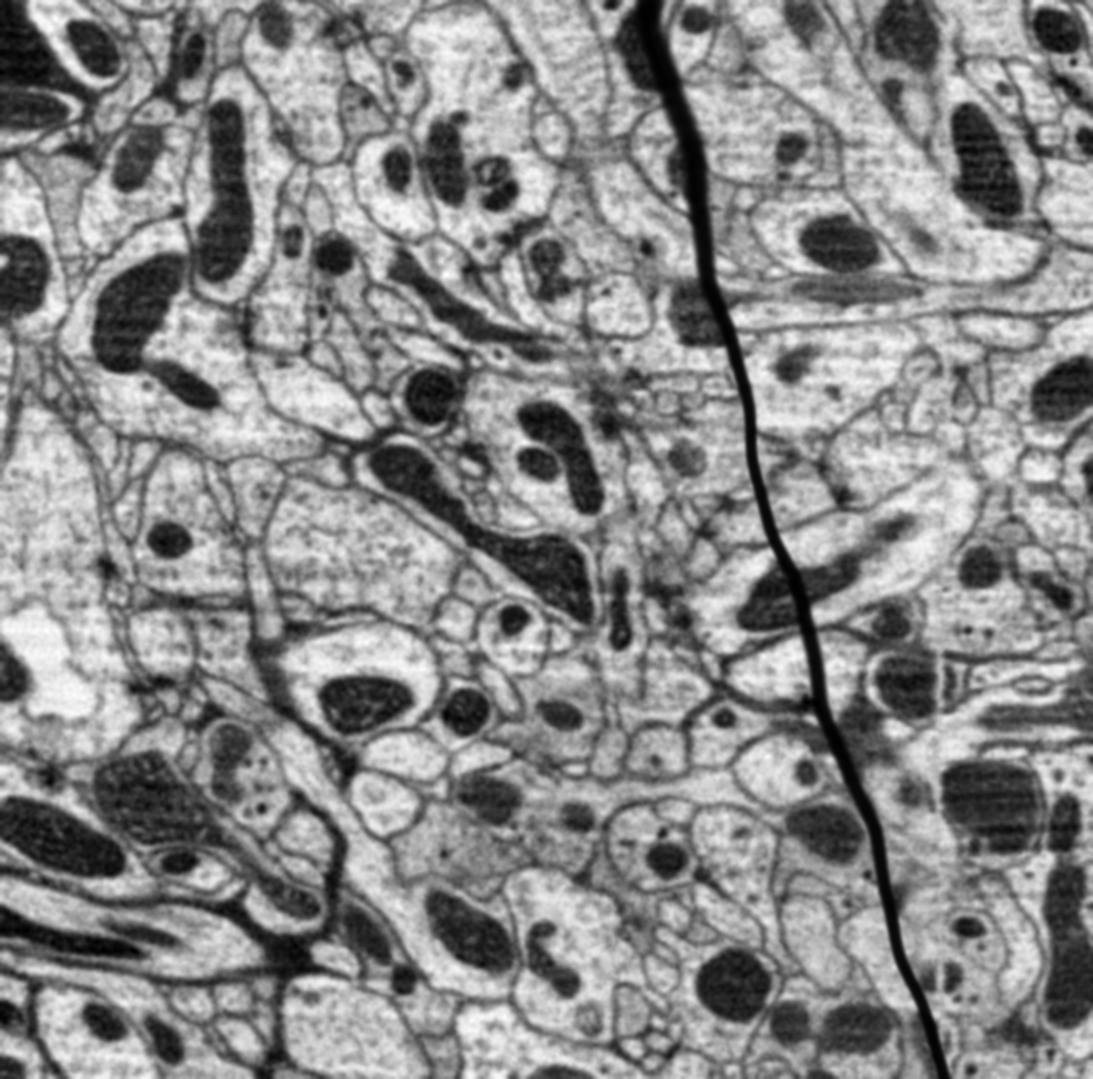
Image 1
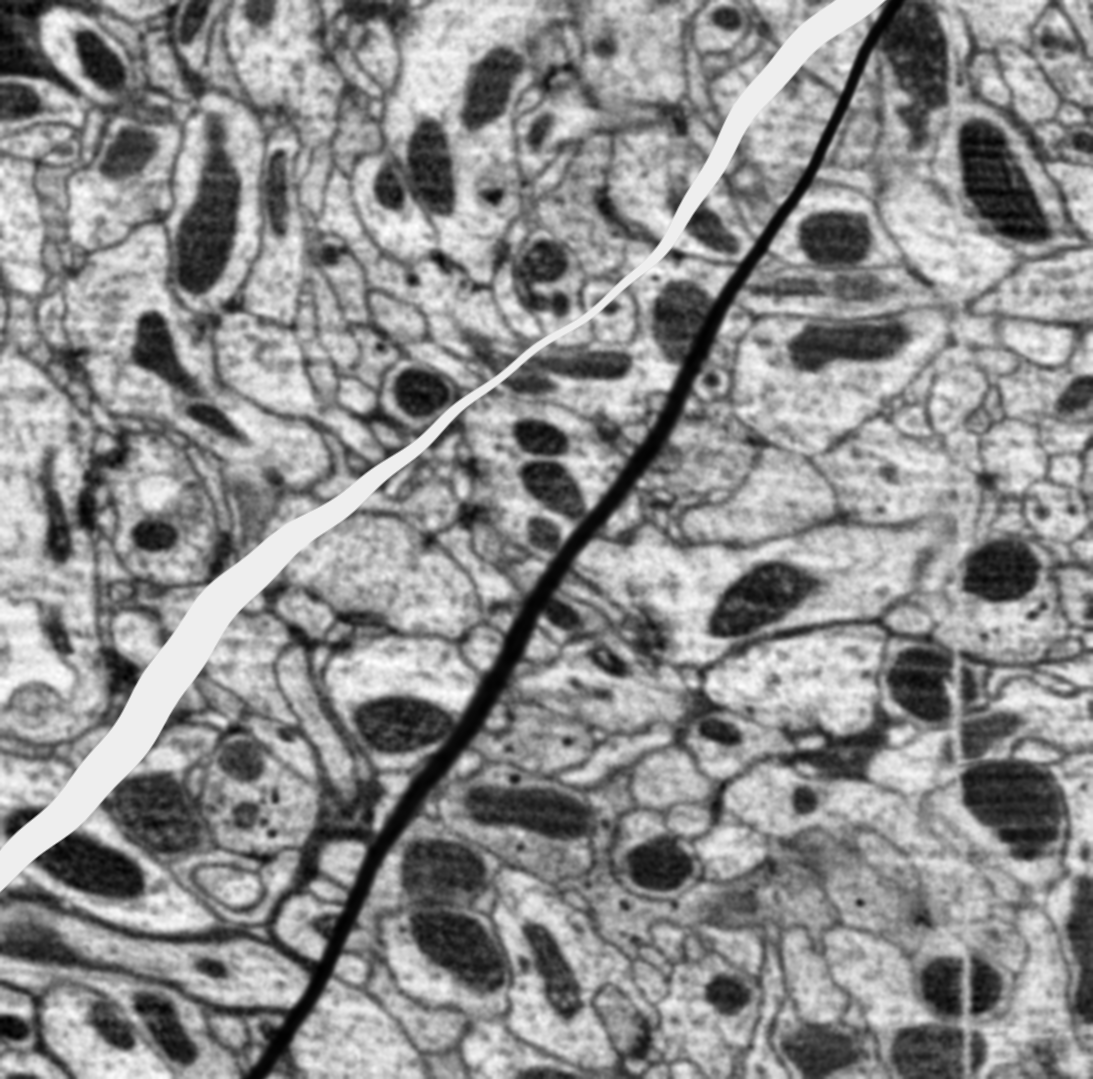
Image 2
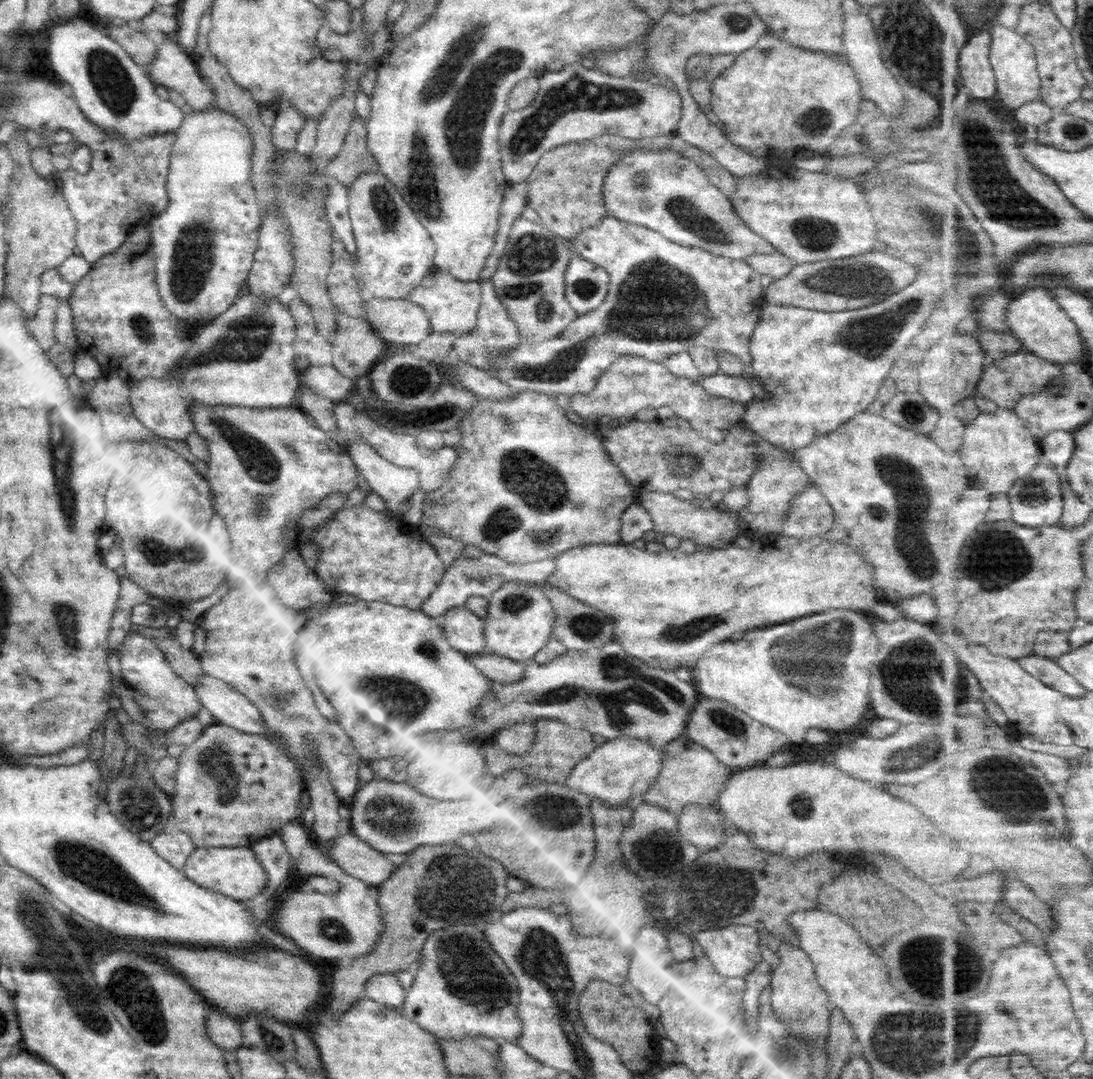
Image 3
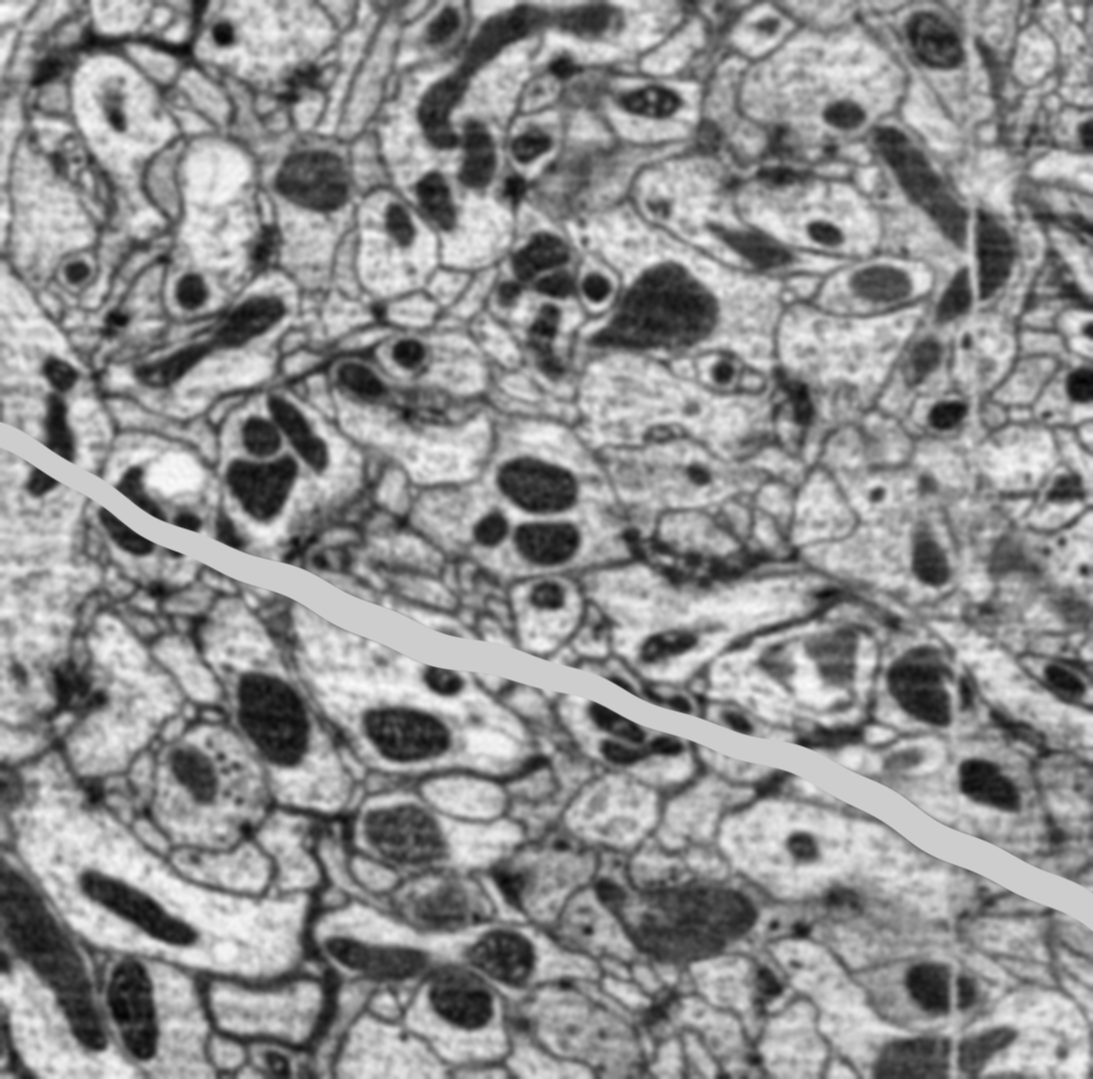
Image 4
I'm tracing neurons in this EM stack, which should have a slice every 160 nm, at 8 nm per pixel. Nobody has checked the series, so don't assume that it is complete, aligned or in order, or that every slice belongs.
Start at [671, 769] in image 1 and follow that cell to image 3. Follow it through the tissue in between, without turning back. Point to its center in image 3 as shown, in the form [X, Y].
[695, 776]

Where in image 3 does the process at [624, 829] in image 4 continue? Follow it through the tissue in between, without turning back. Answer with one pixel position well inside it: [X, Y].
[625, 768]

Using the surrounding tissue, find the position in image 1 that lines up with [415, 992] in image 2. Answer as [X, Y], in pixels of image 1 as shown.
[426, 993]

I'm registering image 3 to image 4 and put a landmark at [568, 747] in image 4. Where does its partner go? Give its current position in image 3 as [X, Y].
[567, 722]

